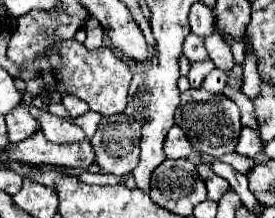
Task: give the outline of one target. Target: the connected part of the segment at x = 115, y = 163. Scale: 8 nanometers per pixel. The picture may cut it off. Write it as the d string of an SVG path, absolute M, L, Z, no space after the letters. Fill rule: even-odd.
M120 113L104 117L92 137L96 163L102 173L112 173L118 177L130 173L140 159L140 135L140 123L130 119L130 115Z

